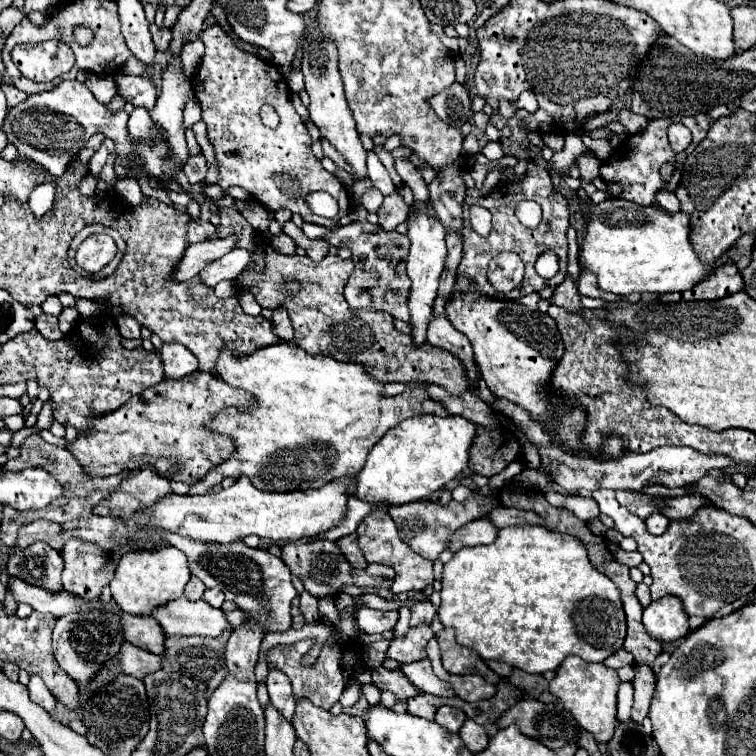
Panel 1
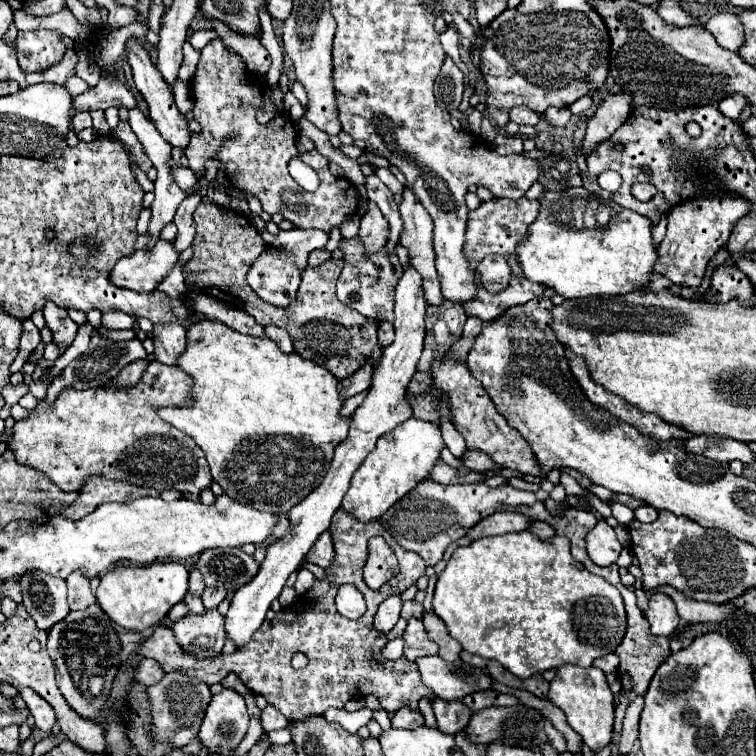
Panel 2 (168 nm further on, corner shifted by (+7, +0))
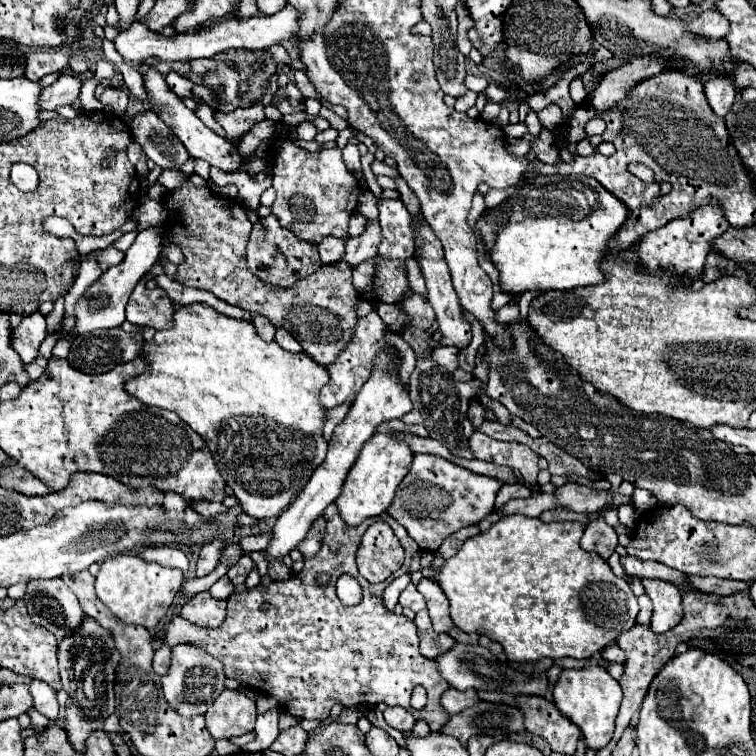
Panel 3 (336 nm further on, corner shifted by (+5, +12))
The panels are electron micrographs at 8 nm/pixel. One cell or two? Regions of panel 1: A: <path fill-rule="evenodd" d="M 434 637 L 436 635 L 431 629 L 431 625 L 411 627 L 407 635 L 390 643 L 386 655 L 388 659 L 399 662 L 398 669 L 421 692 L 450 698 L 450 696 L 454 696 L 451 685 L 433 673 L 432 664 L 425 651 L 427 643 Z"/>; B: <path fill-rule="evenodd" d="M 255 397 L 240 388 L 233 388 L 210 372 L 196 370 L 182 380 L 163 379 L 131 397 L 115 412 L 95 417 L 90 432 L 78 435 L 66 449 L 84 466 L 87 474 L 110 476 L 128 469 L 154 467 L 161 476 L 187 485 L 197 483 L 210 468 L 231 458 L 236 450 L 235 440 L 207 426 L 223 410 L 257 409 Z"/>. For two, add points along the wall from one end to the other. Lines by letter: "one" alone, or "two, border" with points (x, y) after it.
A: two, border (427, 658), (424, 657), (400, 664)
B: one

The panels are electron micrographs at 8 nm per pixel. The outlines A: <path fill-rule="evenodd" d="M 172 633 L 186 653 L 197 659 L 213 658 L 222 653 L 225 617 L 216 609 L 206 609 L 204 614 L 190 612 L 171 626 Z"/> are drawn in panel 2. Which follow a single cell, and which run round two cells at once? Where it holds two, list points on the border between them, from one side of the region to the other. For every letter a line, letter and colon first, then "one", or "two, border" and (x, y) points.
A: one

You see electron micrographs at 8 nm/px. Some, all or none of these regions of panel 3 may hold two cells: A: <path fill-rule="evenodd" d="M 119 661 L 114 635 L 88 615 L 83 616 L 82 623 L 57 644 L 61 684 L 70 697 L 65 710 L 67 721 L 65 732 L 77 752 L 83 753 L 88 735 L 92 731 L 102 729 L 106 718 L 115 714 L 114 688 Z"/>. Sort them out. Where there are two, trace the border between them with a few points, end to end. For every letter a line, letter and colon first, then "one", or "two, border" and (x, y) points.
A: one

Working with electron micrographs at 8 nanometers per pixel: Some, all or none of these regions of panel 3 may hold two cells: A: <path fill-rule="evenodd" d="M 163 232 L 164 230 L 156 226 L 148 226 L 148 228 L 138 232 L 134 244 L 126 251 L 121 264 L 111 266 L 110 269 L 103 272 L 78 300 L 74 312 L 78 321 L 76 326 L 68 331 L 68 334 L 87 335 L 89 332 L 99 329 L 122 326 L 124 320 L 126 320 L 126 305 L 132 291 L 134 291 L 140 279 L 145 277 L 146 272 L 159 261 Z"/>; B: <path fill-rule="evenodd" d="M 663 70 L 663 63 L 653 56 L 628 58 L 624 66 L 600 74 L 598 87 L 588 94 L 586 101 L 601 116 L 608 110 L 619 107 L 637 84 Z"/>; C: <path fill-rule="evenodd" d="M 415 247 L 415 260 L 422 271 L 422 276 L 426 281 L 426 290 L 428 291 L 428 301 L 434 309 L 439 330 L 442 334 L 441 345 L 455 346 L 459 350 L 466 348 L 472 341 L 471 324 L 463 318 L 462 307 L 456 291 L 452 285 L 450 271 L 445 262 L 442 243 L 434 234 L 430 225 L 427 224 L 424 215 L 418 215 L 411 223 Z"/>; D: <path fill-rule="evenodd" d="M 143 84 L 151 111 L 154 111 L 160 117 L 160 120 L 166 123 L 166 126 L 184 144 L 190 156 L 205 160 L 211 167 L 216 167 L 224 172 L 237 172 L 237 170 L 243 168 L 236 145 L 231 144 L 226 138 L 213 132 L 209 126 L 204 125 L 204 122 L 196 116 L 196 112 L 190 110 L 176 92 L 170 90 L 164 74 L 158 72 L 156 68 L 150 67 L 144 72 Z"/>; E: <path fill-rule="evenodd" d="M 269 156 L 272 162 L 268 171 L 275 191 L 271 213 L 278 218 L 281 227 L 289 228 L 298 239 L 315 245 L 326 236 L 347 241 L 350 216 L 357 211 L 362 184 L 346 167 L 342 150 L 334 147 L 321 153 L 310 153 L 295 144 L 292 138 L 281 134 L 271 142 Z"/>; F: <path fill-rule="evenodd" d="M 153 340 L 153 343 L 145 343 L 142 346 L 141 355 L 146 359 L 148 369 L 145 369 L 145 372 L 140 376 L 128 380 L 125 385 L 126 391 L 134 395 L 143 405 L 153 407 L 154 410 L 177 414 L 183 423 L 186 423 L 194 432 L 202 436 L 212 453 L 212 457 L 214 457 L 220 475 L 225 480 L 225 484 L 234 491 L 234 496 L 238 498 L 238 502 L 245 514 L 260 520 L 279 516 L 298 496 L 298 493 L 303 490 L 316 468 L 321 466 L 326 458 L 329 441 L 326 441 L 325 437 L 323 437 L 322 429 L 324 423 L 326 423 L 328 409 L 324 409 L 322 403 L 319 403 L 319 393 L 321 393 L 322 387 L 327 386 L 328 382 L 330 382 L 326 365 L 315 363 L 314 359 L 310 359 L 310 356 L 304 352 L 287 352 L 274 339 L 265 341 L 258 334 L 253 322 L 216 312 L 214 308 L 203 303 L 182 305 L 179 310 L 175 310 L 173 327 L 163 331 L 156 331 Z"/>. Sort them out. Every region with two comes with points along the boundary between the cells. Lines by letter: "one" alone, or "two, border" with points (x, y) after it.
A: one
B: one
C: one
D: one
E: one
F: one

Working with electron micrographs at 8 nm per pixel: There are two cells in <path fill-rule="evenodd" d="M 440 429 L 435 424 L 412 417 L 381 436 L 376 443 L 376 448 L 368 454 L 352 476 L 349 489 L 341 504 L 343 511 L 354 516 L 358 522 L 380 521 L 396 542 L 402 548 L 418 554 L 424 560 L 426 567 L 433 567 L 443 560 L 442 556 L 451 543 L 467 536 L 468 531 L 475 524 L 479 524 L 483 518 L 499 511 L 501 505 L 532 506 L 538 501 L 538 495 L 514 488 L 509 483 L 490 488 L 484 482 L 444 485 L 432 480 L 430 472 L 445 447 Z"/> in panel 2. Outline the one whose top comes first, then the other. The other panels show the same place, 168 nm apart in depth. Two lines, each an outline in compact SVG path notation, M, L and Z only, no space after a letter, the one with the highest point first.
M414 417L396 426L379 438L376 448L368 454L352 476L341 508L358 522L379 521L382 514L414 489L418 482L431 478L433 465L440 459L444 440L440 427Z
M431 477L418 482L414 489L388 508L379 521L402 548L418 554L426 567L433 567L443 560L442 556L451 543L467 536L475 524L499 511L501 505L532 506L536 501L538 495L514 488L509 483L497 488L490 488L484 482L444 485Z

